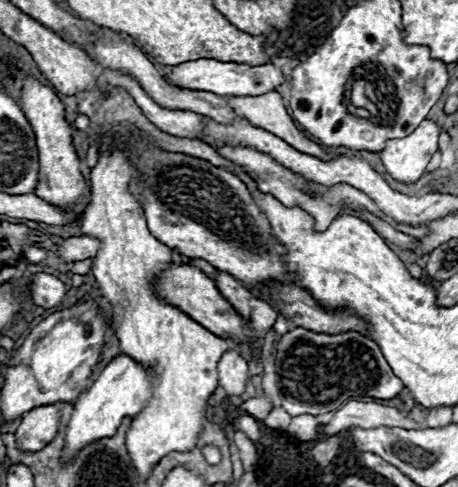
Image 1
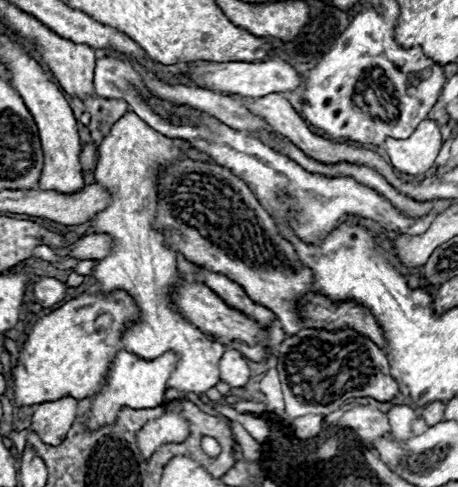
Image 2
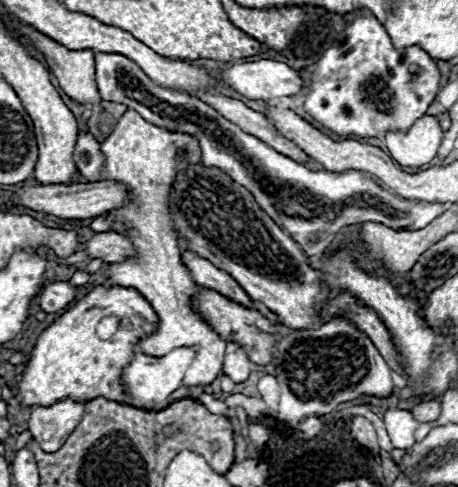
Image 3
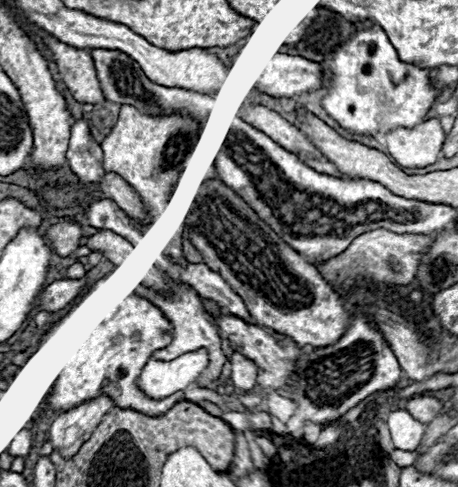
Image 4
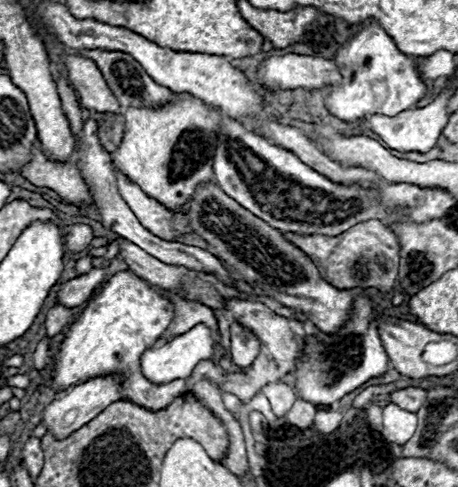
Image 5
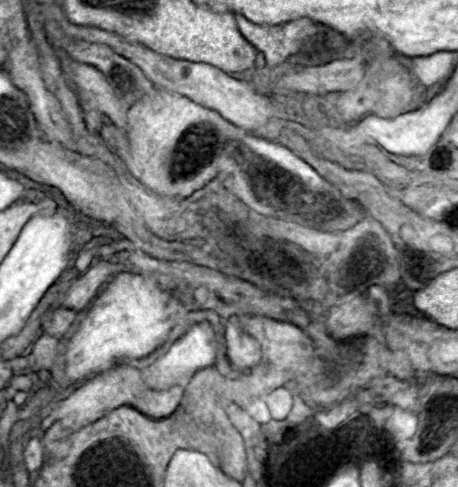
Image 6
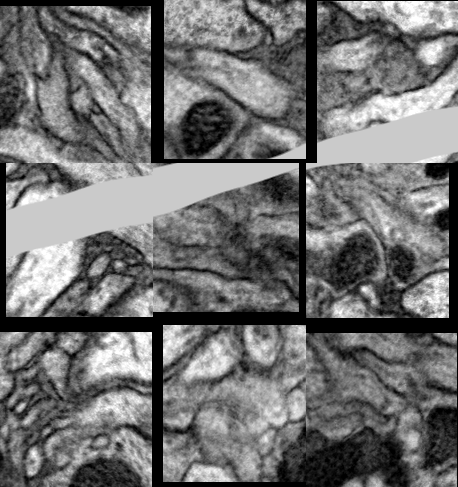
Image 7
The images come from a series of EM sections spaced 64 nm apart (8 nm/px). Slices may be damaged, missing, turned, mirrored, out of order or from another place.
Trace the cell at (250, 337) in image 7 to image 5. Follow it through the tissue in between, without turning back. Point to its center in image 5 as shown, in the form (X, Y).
(245, 347)

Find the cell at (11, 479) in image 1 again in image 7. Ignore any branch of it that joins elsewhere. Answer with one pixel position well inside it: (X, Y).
(35, 461)

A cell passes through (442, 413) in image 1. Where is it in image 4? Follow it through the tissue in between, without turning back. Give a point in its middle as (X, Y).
(427, 410)

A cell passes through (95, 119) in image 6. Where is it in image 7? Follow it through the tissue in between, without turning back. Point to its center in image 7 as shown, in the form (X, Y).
(83, 102)

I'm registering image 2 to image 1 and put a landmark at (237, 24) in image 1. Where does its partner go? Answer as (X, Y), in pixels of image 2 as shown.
(239, 23)

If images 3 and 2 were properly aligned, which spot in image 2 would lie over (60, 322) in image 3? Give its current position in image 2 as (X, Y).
(60, 317)

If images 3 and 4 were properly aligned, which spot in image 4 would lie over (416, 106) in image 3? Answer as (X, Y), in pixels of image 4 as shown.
(418, 116)

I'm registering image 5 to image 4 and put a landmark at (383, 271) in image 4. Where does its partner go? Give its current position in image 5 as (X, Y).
(370, 267)

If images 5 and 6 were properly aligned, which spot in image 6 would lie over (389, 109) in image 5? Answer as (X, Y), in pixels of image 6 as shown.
(387, 113)

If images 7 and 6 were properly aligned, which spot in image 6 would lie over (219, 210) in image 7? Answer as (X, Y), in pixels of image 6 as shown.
(218, 205)

